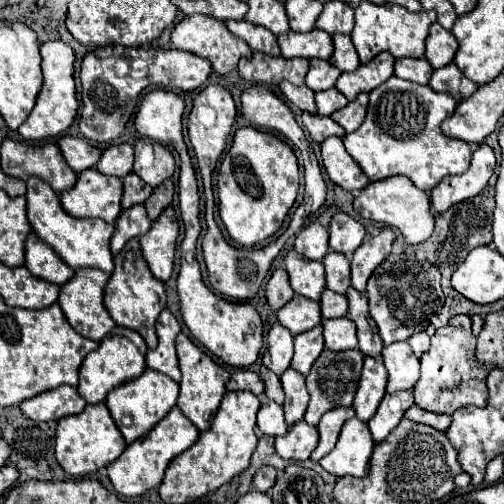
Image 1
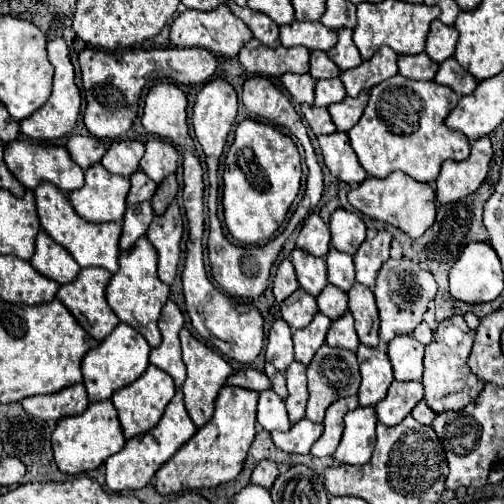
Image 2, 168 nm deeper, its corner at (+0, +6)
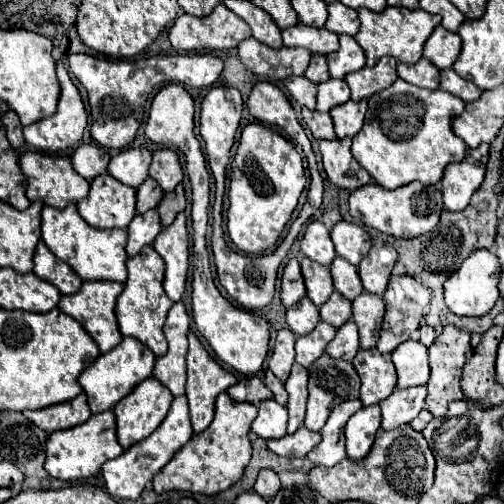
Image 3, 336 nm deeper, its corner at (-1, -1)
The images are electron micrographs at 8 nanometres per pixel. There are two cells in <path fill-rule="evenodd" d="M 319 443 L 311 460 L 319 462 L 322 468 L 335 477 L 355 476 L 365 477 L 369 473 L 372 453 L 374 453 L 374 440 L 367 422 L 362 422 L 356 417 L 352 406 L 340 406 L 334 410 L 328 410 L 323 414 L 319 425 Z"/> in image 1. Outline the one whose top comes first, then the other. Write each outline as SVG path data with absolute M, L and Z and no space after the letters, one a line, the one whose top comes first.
M340 406L325 412L316 427L319 432L319 443L317 443L313 453L311 453L311 460L318 462L321 458L327 456L329 452L333 451L345 421L354 417L356 417L356 413L352 406Z
M359 418L345 421L333 451L319 460L322 468L335 477L365 477L374 453L374 440L367 422Z

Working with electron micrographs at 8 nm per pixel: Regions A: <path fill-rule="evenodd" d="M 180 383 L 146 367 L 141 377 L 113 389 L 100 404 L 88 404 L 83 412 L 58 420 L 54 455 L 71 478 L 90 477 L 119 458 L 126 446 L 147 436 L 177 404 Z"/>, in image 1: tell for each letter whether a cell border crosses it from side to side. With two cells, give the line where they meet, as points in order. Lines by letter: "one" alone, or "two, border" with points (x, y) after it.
A: two, border (104, 402), (112, 420), (127, 444)

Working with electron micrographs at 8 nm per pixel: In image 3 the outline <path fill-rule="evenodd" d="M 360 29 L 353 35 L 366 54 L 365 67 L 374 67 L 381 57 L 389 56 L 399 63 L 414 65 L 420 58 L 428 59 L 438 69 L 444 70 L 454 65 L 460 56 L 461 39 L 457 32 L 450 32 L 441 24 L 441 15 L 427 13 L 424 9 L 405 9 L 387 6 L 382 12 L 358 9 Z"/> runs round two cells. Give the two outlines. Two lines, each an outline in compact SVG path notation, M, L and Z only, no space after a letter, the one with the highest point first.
M387 6L382 12L369 11L366 8L358 9L360 29L353 35L358 45L366 54L365 67L374 67L381 57L389 56L399 63L414 65L423 58L424 44L434 28L441 25L441 15L427 13L424 9L405 9Z
M441 25L434 28L424 44L423 58L428 59L438 69L444 70L454 65L460 56L461 39L457 32L450 32Z

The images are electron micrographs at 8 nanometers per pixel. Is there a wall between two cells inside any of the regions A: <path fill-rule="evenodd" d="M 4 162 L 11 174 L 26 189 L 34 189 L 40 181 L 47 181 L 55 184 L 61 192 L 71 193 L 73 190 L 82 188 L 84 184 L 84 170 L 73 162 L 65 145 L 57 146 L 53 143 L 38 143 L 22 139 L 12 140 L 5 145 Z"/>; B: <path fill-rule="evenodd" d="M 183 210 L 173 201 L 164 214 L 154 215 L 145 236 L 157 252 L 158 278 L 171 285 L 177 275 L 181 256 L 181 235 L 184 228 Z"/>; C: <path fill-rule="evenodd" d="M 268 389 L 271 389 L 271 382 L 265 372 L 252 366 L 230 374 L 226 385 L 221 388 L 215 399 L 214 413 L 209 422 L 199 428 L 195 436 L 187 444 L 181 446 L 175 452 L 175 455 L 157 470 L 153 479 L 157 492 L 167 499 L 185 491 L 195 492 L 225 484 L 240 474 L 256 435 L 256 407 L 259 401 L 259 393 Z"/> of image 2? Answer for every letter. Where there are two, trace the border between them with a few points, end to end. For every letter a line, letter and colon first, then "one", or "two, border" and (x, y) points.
A: one
B: one
C: two, border (226, 385), (245, 387), (253, 389), (258, 393)

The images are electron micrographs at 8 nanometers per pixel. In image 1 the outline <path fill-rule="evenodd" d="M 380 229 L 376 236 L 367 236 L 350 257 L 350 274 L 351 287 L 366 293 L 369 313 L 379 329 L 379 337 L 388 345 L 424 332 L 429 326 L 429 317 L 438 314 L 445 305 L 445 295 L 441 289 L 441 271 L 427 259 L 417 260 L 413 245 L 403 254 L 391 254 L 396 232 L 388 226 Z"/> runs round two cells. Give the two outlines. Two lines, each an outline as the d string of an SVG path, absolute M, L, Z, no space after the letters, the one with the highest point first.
M381 226L376 236L367 236L361 246L350 257L351 287L366 293L368 280L373 271L391 254L391 246L396 240L394 228Z
M413 245L403 254L390 254L377 266L368 280L366 296L369 313L384 345L406 341L413 334L424 332L429 326L429 317L438 314L445 305L441 279L441 271L427 262L427 259L417 260Z

